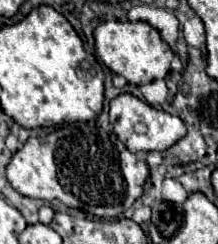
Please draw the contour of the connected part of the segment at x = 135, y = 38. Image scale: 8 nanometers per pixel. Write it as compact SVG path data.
M103 22L95 28L95 48L97 56L105 62L107 68L111 68L115 74L123 76L129 84L135 86L153 82L157 78L165 78L165 74L171 70L173 50L147 22Z

